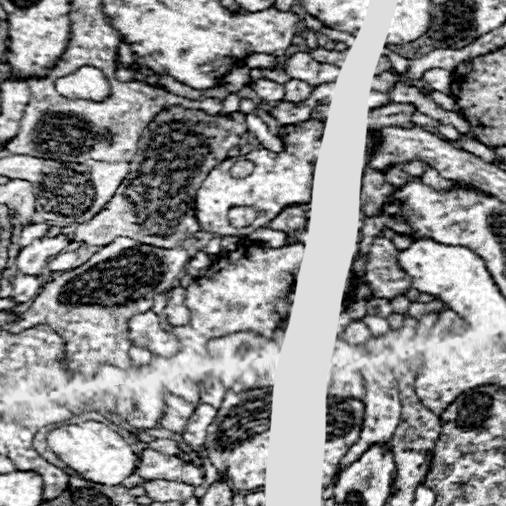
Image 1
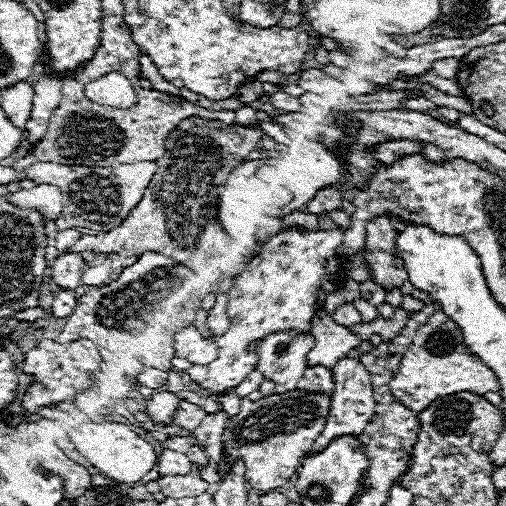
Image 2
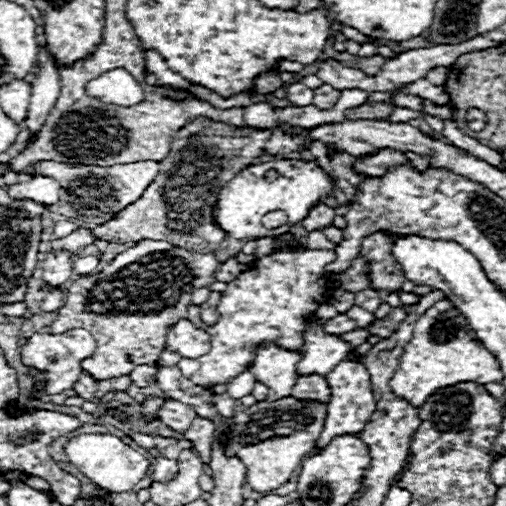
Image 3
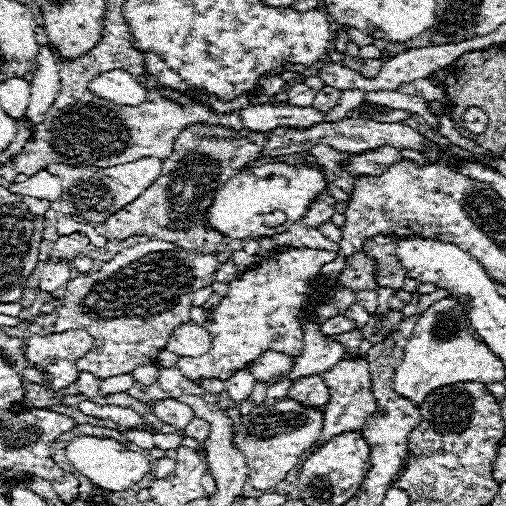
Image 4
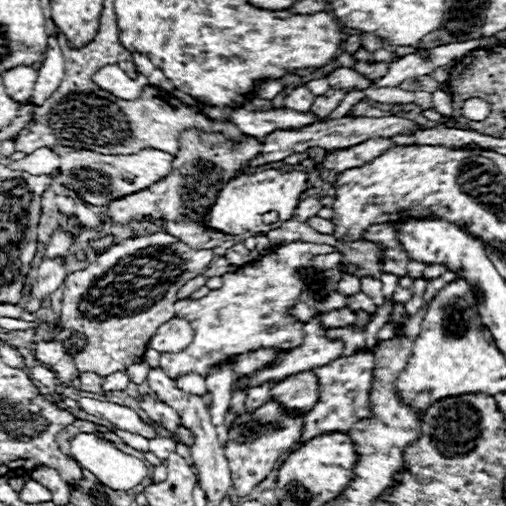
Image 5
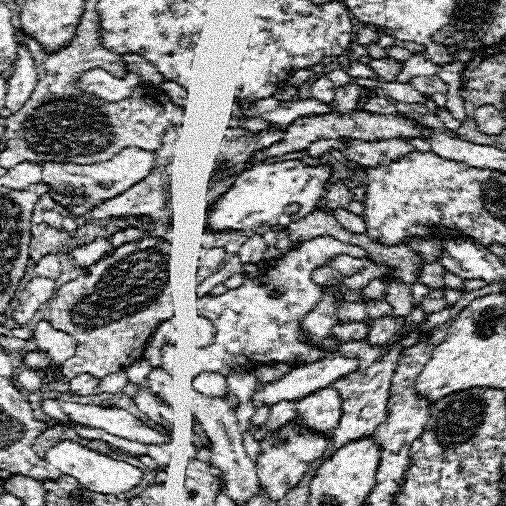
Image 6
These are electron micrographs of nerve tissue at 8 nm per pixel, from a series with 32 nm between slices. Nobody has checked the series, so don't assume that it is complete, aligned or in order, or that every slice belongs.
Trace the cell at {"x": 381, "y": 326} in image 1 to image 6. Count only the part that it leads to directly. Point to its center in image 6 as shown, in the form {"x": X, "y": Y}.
{"x": 380, "y": 309}

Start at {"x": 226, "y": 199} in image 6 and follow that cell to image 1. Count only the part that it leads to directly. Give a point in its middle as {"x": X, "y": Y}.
{"x": 279, "y": 180}

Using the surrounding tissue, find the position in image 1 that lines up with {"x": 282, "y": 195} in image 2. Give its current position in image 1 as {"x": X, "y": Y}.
{"x": 248, "y": 214}

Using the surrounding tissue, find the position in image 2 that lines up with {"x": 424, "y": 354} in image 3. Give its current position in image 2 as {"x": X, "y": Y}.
{"x": 424, "y": 362}

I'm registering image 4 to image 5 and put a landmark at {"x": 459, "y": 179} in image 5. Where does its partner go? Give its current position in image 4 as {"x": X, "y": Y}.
{"x": 462, "y": 204}

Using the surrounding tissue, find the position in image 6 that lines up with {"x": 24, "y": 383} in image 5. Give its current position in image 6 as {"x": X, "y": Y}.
{"x": 6, "y": 389}

